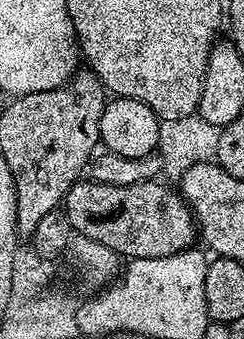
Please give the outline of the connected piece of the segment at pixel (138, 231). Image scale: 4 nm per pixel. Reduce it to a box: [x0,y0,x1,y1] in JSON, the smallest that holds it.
[64,177,196,260]

